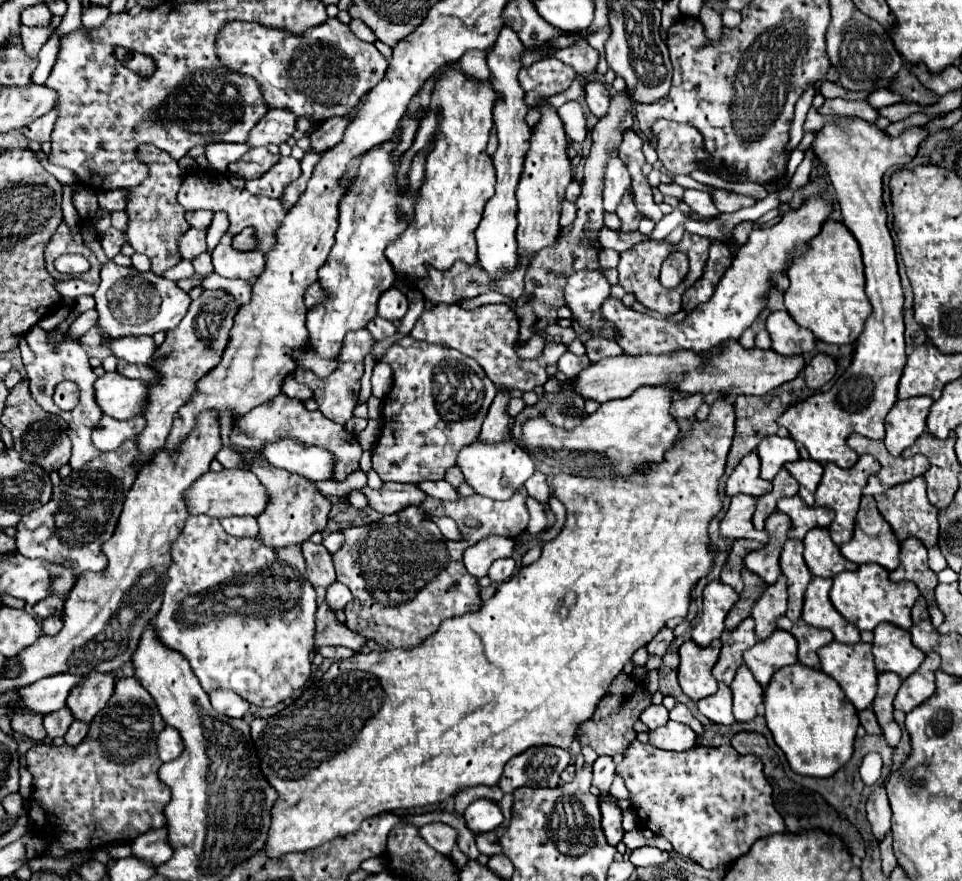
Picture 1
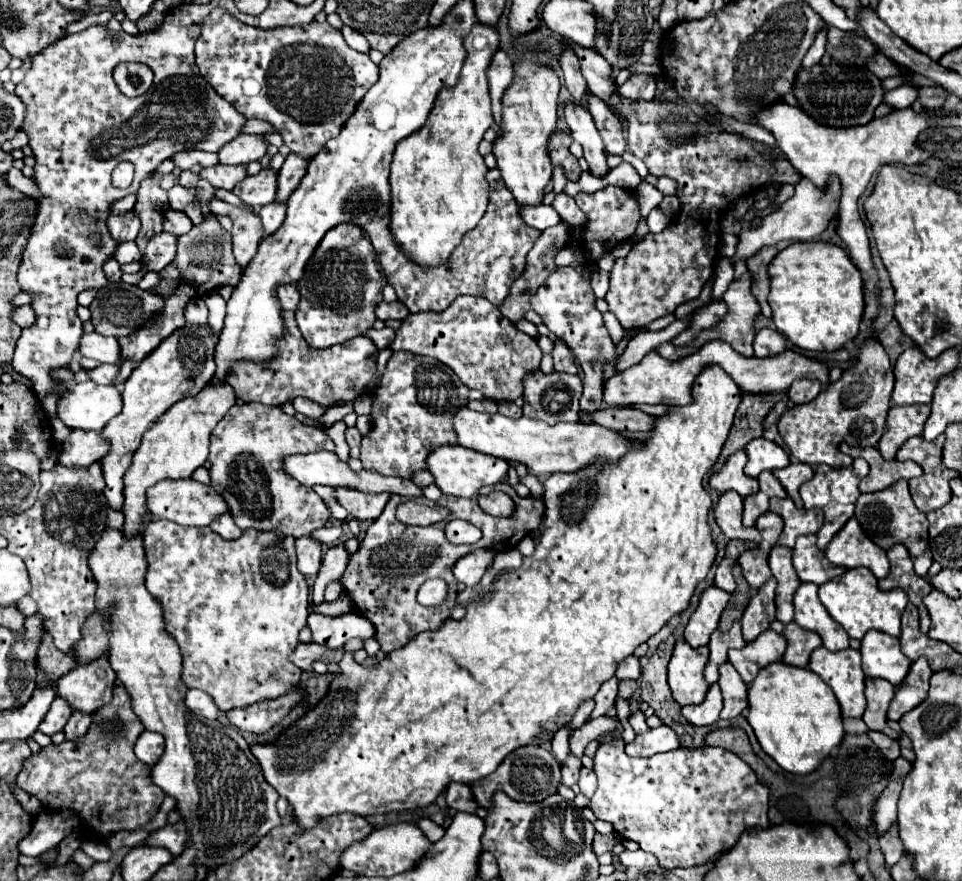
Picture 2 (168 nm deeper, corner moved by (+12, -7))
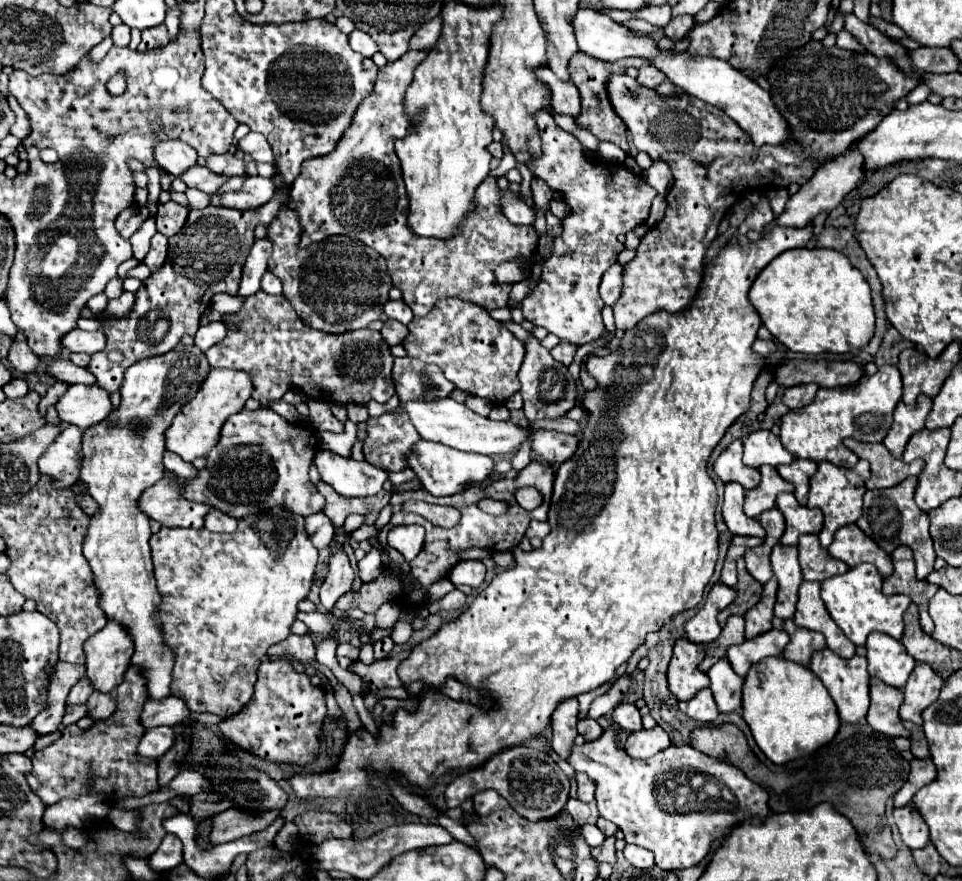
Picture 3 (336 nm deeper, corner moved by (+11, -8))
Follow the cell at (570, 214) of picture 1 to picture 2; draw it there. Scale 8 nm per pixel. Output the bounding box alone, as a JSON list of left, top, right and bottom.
[519,205,561,231]

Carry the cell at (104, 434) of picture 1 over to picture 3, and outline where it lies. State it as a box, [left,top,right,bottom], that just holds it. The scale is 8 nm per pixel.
[38,426,82,488]

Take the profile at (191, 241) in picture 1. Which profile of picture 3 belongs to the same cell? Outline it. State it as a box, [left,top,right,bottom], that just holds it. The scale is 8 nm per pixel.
[144,232,168,272]

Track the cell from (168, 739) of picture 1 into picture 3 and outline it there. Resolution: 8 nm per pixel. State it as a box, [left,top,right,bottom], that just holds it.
[138,726,174,760]

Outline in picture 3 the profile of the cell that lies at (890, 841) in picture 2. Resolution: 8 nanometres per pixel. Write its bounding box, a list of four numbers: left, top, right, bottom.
[894,804,928,848]

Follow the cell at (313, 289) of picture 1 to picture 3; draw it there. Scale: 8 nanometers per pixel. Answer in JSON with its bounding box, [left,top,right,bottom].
[262,272,282,296]

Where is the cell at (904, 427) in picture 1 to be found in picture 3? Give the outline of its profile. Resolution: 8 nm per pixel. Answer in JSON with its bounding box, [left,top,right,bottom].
[884,396,932,458]

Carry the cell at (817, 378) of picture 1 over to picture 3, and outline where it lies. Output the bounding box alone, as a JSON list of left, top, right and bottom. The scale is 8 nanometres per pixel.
[782,384,818,410]

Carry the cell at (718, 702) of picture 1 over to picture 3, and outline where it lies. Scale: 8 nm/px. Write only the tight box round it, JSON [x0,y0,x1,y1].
[686,688,718,722]

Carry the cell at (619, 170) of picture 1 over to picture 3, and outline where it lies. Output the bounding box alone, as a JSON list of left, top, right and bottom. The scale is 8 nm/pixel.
[540,68,582,118]

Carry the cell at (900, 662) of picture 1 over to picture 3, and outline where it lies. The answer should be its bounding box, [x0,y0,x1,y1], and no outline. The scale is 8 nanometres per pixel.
[866,632,916,688]

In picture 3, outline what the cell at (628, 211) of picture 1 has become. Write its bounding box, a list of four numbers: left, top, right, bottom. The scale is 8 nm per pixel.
[522,112,656,346]

